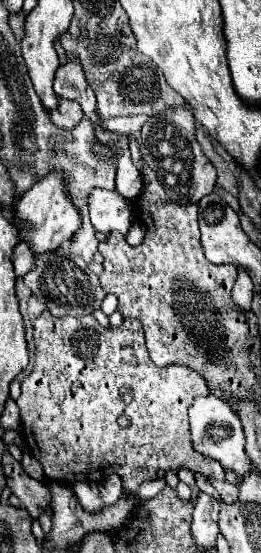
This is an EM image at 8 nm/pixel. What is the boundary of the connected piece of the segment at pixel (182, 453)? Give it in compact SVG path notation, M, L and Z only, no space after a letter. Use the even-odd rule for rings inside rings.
M47 309L33 321L33 339L35 339L35 367L31 371L31 375L21 383L21 397L17 399L17 407L21 409L21 421L23 421L23 433L27 435L27 441L29 441L29 449L31 449L31 455L35 455L35 459L43 465L43 471L45 471L45 477L51 479L51 481L61 481L61 483L75 483L75 481L93 481L93 483L99 483L99 481L105 481L111 473L117 473L121 479L123 479L123 493L125 495L133 495L139 485L143 481L155 481L157 479L157 471L179 471L181 467L189 469L191 473L201 473L205 475L211 485L219 491L221 495L221 501L223 503L233 503L237 501L237 487L233 483L229 483L225 479L225 471L223 467L217 463L217 461L211 461L203 455L197 455L197 451L191 447L191 435L189 435L189 419L187 419L187 409L191 407L193 399L199 397L199 395L205 395L209 393L207 391L207 385L203 381L203 377L191 369L185 369L181 365L169 365L169 367L157 367L149 353L147 353L147 347L145 347L145 337L143 337L143 329L139 325L139 321L135 319L125 319L121 327L113 329L105 329L101 327L93 315L83 315L79 319L75 317L53 317ZM119 417L127 417L131 421L129 427L119 427L119 423L115 419Z

